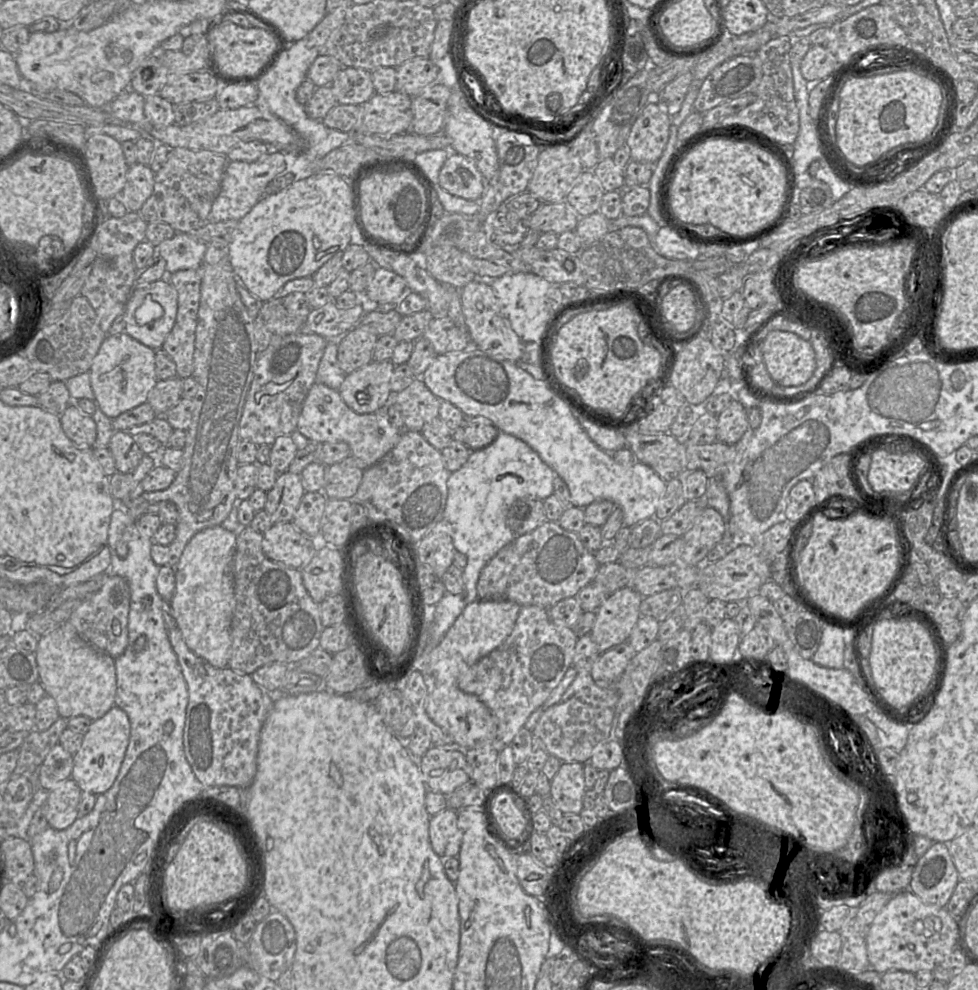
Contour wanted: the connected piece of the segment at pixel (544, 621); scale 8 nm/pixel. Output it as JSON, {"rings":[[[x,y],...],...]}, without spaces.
{"rings":[[[522,606],[505,641],[461,675],[457,687],[475,695],[496,718],[495,743],[509,745],[528,717],[548,698],[571,667],[578,638],[572,628],[554,621],[548,609]]]}

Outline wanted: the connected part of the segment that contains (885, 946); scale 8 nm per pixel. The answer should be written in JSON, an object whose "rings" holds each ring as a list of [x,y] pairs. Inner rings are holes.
{"rings":[[[910,890],[892,897],[865,933],[870,967],[879,974],[890,970],[933,971],[959,946],[959,922],[946,907],[924,903]]]}

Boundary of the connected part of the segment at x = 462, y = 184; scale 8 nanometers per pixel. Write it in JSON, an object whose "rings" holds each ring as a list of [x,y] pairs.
{"rings":[[[451,152],[440,169],[438,184],[452,195],[479,200],[487,183],[475,162],[456,152]]]}

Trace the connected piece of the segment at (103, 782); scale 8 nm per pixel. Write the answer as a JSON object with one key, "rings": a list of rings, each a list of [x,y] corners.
{"rings":[[[113,706],[103,717],[93,720],[84,734],[81,748],[73,756],[71,778],[82,791],[100,795],[112,787],[124,760],[129,738],[129,718],[126,712],[118,706]]]}

